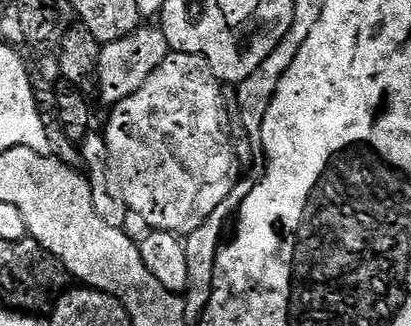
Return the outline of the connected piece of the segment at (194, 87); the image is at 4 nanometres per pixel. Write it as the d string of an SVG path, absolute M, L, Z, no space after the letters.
M172 52L164 60L164 64L160 64L160 68L156 68L156 72L152 72L152 76L144 80L144 88L140 88L140 92L128 96L128 100L120 100L109 111L110 119L106 122L106 150L110 153L115 168L118 169L119 180L122 181L120 183L122 199L126 201L127 211L133 217L135 214L136 217L143 218L150 225L151 231L175 236L196 232L196 228L200 228L200 224L204 224L204 220L208 220L208 216L212 216L212 212L216 212L216 208L220 208L220 204L224 204L233 195L230 193L238 182L238 154L234 151L233 140L230 139L230 118L226 115L226 98L222 95L222 90L224 90L223 83L219 82L218 77L212 72L208 60L195 54Z

